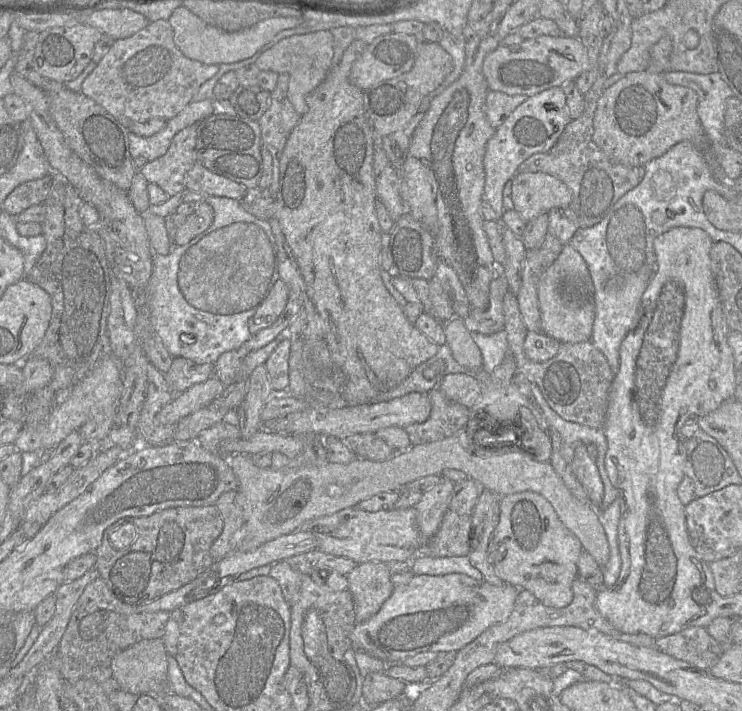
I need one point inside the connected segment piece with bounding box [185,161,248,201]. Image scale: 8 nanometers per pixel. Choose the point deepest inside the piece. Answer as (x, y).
(199, 179)

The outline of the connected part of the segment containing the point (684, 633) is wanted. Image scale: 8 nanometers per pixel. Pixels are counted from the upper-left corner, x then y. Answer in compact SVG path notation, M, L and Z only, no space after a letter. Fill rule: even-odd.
M689 627L655 638L655 648L706 671L718 663L724 652L705 627Z

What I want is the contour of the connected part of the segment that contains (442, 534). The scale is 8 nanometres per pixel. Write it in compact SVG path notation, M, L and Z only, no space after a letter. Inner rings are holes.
M448 510L436 534L419 554L431 557L468 556L471 550L471 515L458 515Z

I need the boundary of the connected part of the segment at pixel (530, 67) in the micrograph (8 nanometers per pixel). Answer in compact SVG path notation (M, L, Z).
M541 35L524 39L520 44L500 44L487 54L483 61L482 72L489 90L501 91L508 95L538 94L544 90L561 87L589 69L586 47L578 37Z

